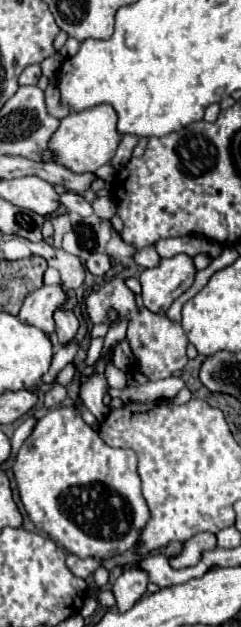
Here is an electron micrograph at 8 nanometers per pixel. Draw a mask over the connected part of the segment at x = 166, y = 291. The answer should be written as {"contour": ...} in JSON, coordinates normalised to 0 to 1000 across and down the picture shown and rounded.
{"contour":[[[780,407],[672,413],[656,426],[598,429],[581,439],[598,486],[639,499],[689,499],[697,486],[797,455],[805,439],[813,426]]]}

